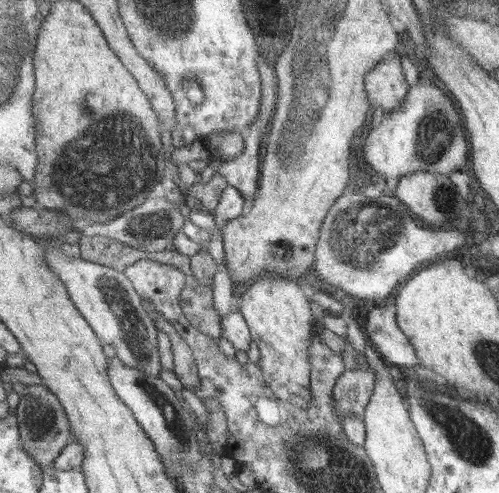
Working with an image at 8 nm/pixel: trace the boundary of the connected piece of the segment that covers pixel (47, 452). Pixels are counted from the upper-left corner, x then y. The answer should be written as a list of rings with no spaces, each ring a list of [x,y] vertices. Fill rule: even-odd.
[[[28,385],[26,393],[22,395],[22,403],[16,409],[20,417],[20,429],[22,429],[22,441],[26,451],[42,465],[52,467],[54,461],[62,455],[62,451],[74,441],[72,423],[68,417],[68,411],[64,409],[62,401],[56,393],[52,393],[46,385]]]

